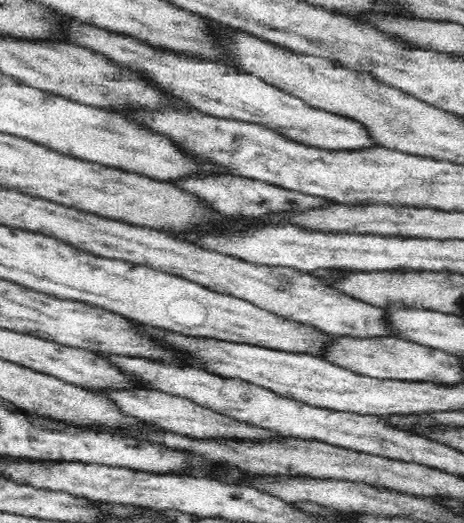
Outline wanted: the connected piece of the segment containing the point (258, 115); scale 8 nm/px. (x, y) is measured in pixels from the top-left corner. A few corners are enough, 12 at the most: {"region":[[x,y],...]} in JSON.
{"region":[[68,18],[72,43],[142,68],[201,113],[329,152],[381,147],[363,122],[231,65],[158,53]]}

